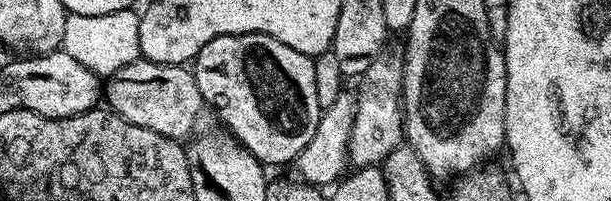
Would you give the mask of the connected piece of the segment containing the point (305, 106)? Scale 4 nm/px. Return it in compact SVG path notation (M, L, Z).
M259 33L215 37L215 41L207 41L207 45L203 45L191 70L199 85L202 100L217 110L218 117L226 123L224 126L228 134L263 165L292 164L307 141L315 137L323 109L319 105L319 97L315 97L313 59L291 49L291 45L283 45L283 41L275 41L275 37Z

